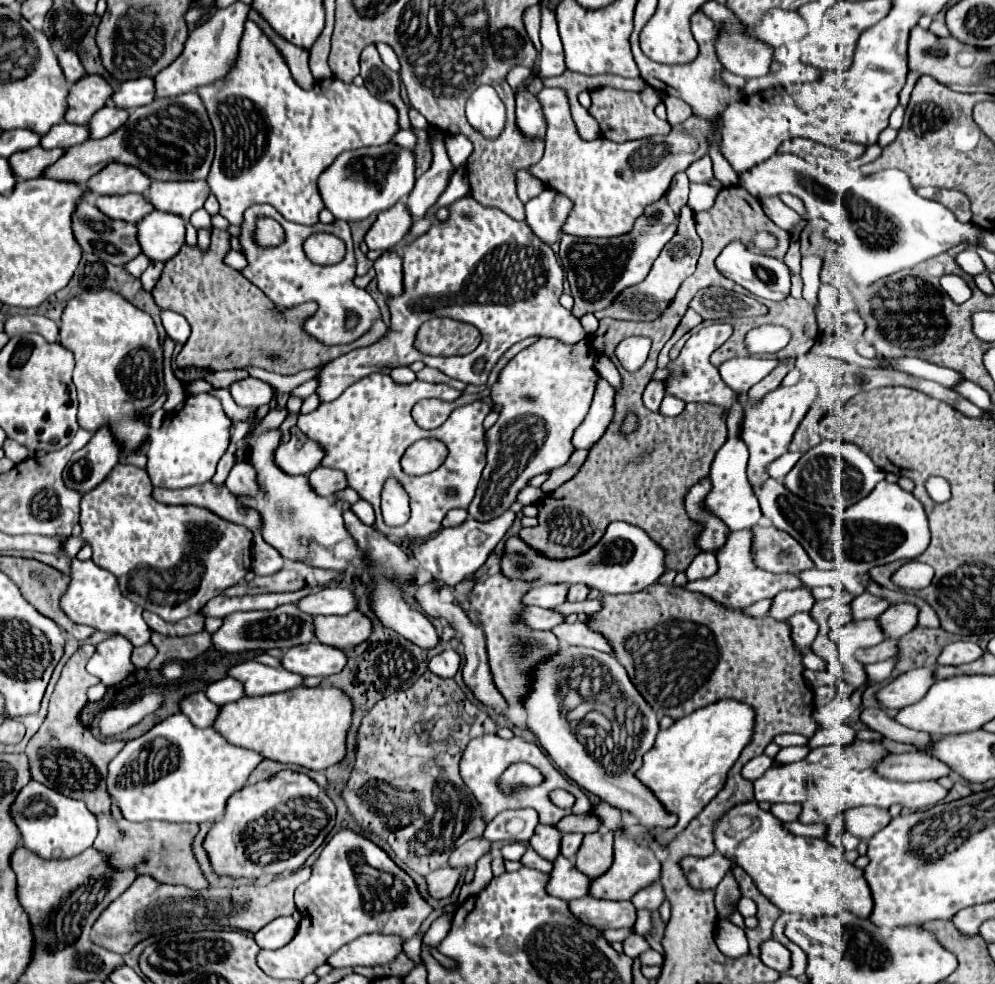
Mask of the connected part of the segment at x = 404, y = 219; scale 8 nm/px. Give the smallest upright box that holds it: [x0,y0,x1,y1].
[364,200,412,250]

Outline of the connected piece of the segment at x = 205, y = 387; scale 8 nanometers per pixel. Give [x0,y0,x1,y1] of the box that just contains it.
[184,380,214,394]

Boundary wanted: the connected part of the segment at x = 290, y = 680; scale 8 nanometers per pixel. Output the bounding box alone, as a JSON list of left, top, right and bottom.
[228,662,304,696]

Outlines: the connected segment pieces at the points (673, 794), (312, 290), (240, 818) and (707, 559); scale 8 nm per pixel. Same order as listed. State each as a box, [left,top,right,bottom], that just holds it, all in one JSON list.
[[636,698,756,846],[240,206,380,344],[204,770,336,878],[685,551,717,581]]

